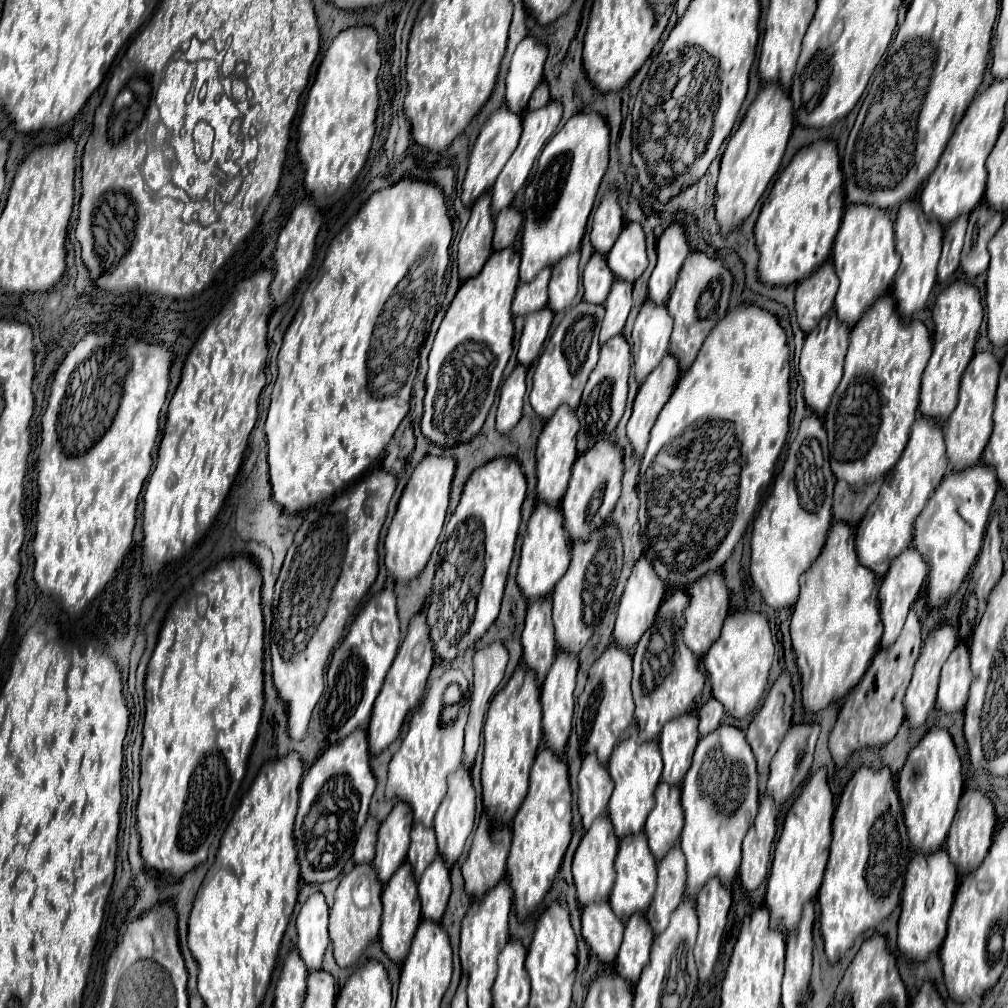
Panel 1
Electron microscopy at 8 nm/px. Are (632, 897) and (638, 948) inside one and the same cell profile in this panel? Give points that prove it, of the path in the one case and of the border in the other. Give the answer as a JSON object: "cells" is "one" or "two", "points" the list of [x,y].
{"cells":"two","points":[[625,922],[628,922],[628,919],[630,919],[630,917],[632,917],[634,913],[645,914]]}

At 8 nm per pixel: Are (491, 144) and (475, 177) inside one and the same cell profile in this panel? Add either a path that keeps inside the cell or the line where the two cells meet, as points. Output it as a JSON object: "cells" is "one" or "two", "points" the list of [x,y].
{"cells":"one","points":[[486,161]]}

